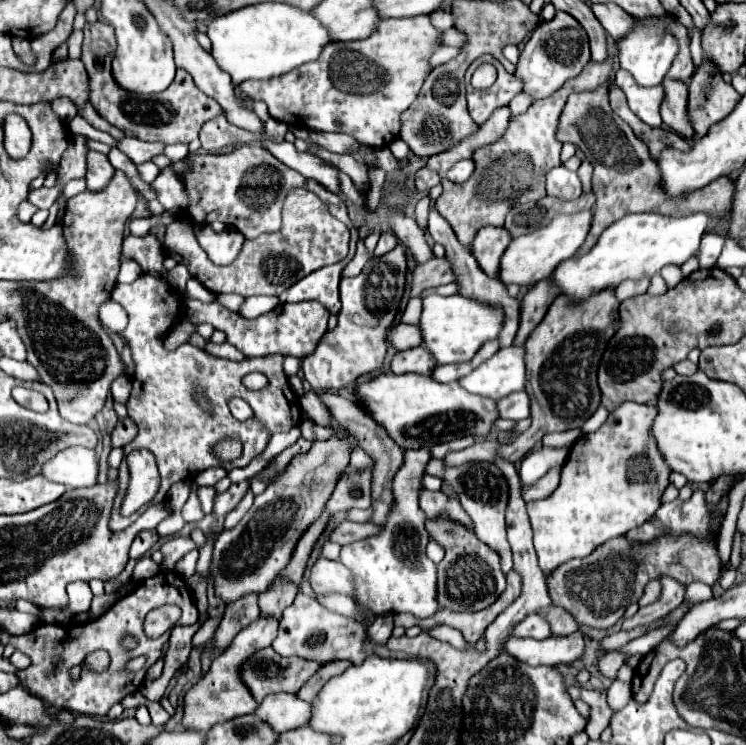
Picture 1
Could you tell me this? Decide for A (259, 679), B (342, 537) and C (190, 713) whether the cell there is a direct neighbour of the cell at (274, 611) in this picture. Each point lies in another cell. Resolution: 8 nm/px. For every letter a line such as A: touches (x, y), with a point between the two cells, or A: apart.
A: apart
B: apart
C: touches (270, 617)

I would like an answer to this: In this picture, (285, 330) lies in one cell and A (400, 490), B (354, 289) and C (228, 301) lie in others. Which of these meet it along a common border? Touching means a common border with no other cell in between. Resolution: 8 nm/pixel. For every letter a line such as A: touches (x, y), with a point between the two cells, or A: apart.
A: apart
B: touches (316, 346)
C: touches (225, 306)

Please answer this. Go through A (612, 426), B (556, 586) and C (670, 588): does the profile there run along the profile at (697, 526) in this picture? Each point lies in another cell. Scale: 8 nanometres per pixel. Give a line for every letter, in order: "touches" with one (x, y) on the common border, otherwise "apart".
A: touches (645, 521)
B: touches (672, 535)
C: apart

